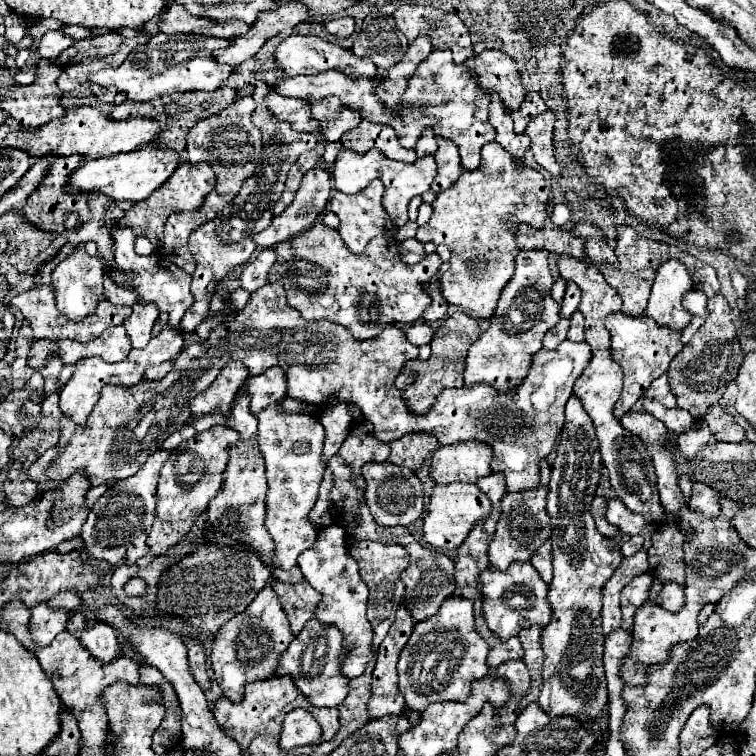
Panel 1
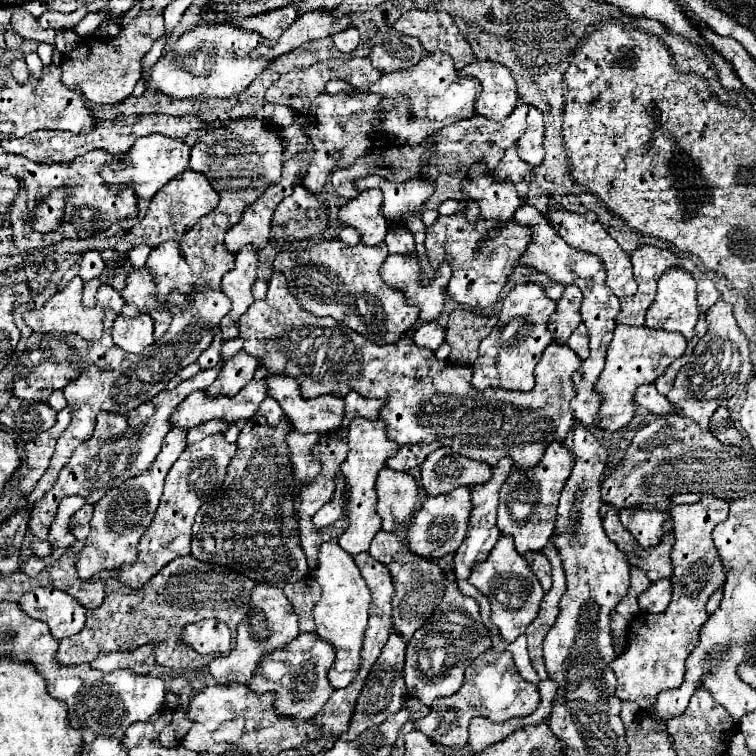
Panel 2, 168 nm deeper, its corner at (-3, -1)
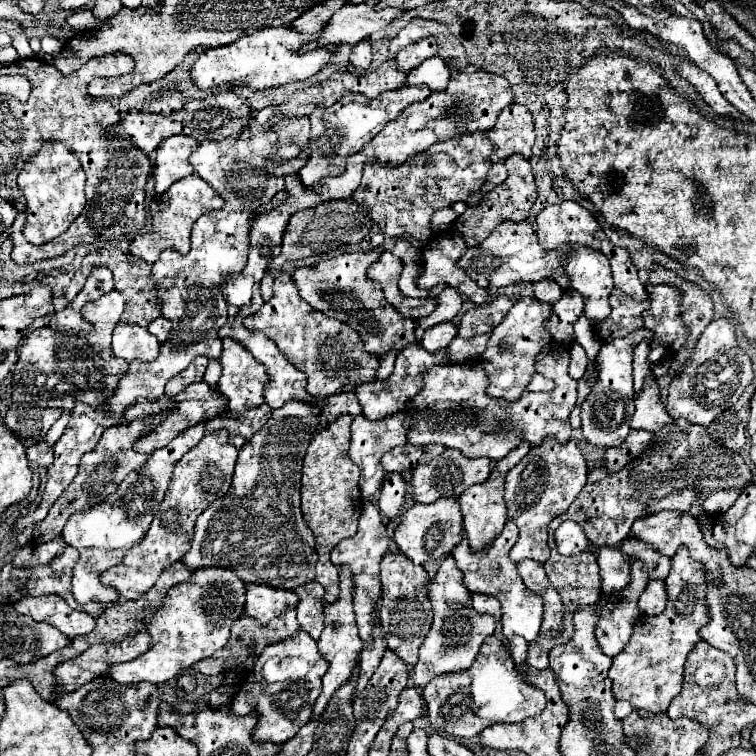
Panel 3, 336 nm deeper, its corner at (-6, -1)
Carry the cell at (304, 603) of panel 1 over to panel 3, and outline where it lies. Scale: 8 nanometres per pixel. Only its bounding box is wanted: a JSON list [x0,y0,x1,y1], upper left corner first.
[296,581,324,641]

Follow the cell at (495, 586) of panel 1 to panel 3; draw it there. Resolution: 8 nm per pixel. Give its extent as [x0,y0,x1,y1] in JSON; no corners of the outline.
[452,521,542,641]

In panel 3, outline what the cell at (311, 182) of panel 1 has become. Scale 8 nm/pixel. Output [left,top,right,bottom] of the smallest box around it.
[298,85,430,185]

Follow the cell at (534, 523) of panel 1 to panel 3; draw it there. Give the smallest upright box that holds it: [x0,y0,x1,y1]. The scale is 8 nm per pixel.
[504,437,586,565]

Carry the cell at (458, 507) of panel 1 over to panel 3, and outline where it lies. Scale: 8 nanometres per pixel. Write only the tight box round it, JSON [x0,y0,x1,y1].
[394,499,462,565]

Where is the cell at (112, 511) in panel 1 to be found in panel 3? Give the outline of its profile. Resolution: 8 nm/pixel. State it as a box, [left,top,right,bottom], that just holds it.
[62,419,208,603]

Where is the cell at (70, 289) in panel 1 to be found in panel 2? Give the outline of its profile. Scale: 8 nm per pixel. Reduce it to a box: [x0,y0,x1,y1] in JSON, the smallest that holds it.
[79,251,105,283]

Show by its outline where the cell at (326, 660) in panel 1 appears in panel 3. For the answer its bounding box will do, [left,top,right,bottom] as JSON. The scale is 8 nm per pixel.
[230,631,326,745]

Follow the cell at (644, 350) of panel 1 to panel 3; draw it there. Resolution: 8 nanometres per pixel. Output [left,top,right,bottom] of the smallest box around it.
[582,329,650,447]

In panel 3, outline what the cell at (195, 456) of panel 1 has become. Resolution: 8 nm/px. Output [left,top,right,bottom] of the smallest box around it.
[100,429,238,599]

